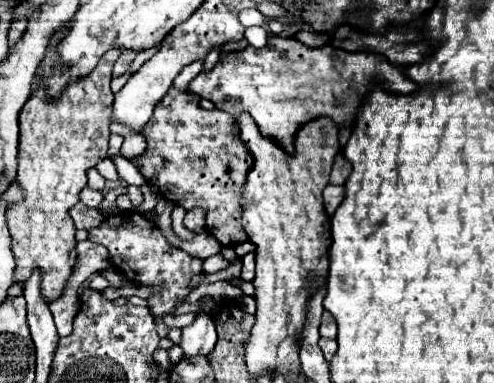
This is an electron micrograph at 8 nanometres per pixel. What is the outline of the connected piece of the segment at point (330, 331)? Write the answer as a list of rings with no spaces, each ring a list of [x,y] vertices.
[[[323,311],[323,319],[321,319],[319,329],[321,329],[321,337],[331,337],[331,339],[337,337],[337,323],[329,311]]]

